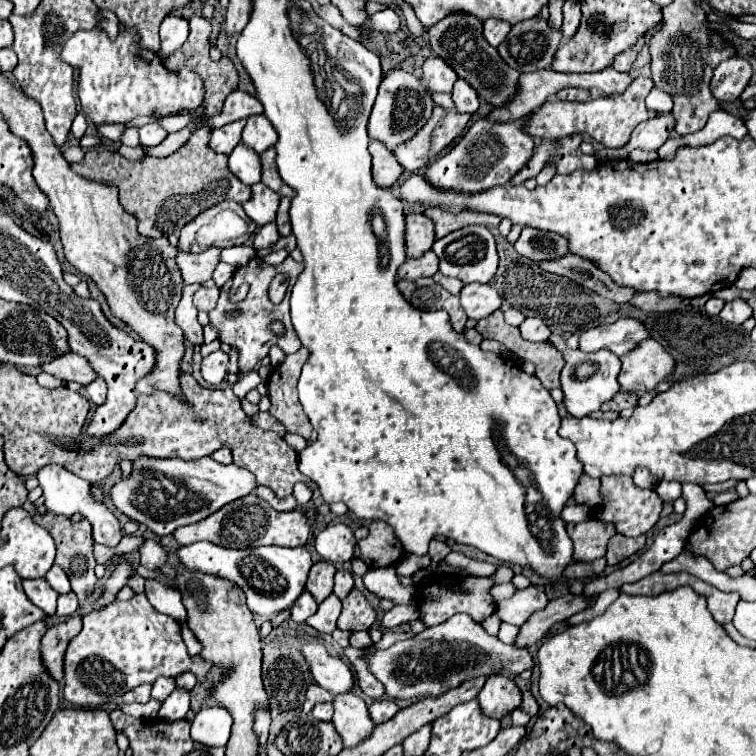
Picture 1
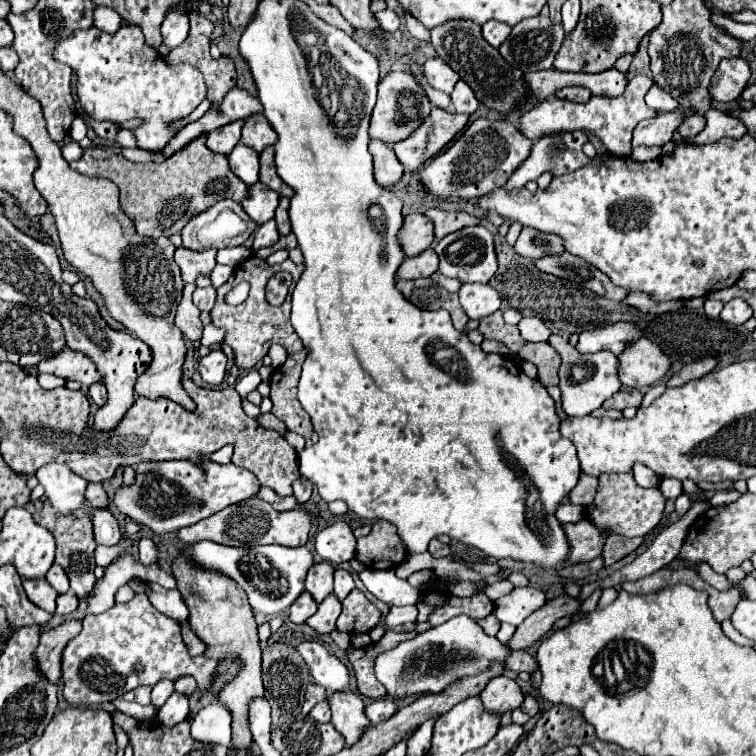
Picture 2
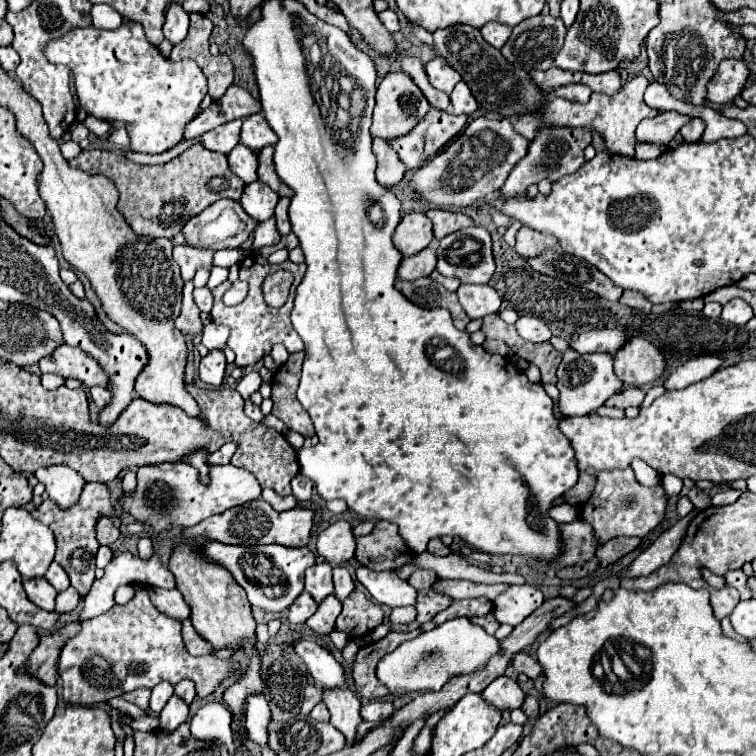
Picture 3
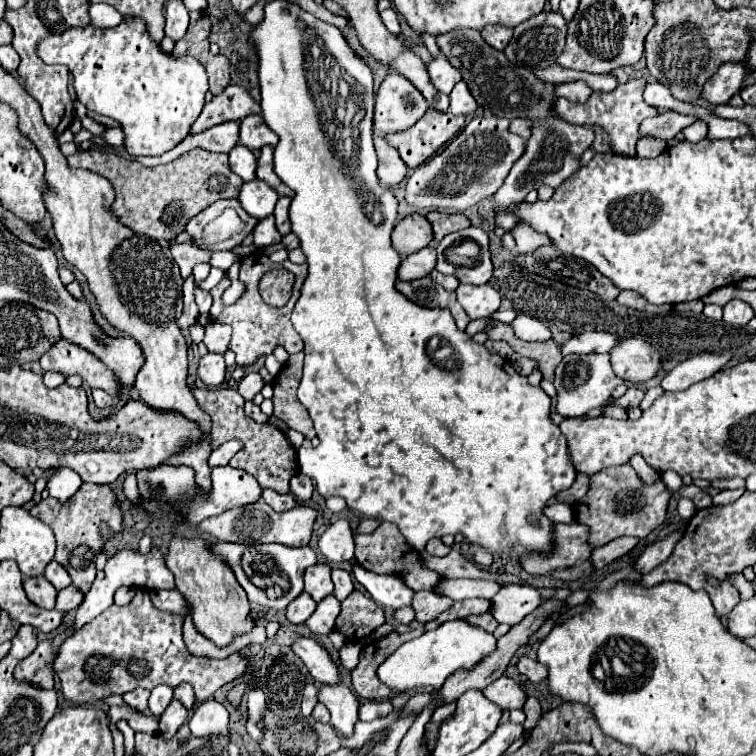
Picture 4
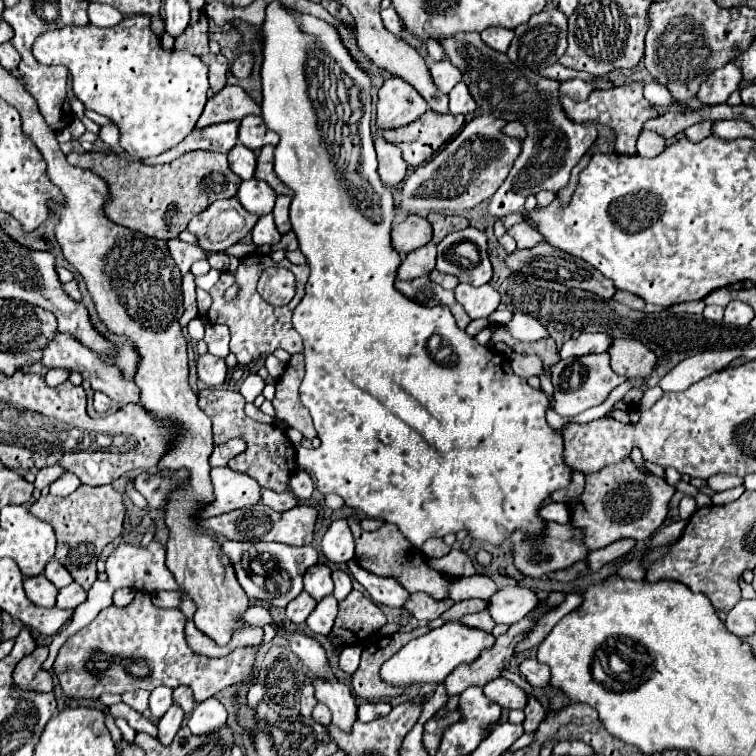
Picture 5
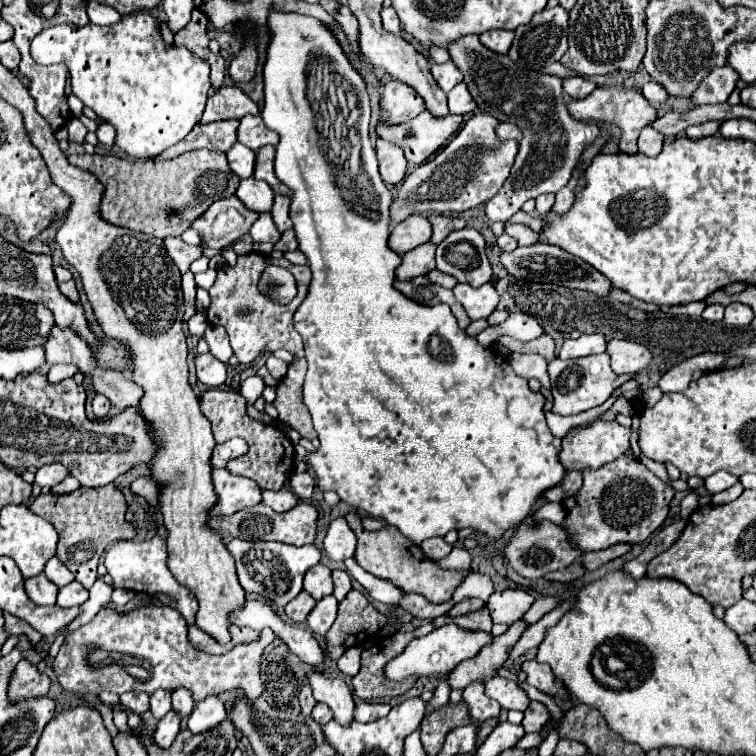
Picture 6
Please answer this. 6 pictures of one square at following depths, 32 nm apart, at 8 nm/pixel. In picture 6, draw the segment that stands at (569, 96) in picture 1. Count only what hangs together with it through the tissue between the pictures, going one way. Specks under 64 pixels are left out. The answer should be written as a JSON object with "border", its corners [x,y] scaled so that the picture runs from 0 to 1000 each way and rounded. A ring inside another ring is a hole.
{"border":[[[749,103],[746,106],[746,122],[754,124],[757,130],[772,130],[778,127],[783,119],[788,116],[788,111],[780,106],[780,103]]]}

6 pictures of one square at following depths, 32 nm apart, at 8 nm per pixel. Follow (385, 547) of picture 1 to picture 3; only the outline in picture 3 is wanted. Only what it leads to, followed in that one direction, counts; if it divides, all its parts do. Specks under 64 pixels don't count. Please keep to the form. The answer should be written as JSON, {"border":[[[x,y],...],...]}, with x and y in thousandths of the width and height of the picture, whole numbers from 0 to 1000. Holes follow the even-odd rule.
{"border":[[[503,688],[487,709],[471,712],[471,741],[495,754],[529,754],[545,743],[545,730],[526,706],[524,693]]]}

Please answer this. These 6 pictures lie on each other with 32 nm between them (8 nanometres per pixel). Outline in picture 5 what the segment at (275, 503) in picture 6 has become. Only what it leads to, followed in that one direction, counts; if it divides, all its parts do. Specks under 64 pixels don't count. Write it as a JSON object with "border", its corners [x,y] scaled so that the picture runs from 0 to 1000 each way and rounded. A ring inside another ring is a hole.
{"border":[[[349,648],[347,651],[347,667],[357,669],[365,677],[378,677],[384,672],[389,672],[394,667],[392,656],[386,651],[362,651],[360,648]]]}

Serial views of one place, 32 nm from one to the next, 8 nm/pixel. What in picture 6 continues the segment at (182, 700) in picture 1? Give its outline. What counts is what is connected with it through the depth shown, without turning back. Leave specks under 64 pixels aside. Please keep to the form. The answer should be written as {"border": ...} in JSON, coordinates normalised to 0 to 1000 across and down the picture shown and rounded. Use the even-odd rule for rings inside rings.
{"border":[[[225,939],[225,942],[206,958],[204,981],[206,981],[212,989],[225,989],[235,968],[238,968],[238,950],[233,947],[230,939]]]}

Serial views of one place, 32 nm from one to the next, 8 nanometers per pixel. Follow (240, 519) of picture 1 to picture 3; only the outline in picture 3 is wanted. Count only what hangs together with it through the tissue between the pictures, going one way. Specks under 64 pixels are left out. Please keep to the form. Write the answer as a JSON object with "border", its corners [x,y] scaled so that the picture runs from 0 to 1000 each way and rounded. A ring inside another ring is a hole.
{"border":[[[347,659],[310,669],[294,680],[278,683],[267,688],[265,693],[246,698],[243,712],[257,714],[257,712],[275,712],[296,720],[323,720],[323,722],[341,722],[341,720],[373,720],[373,722],[405,722],[410,714],[410,701],[413,701],[413,688],[415,688],[415,675],[392,669],[378,677],[365,677],[354,664]]]}

